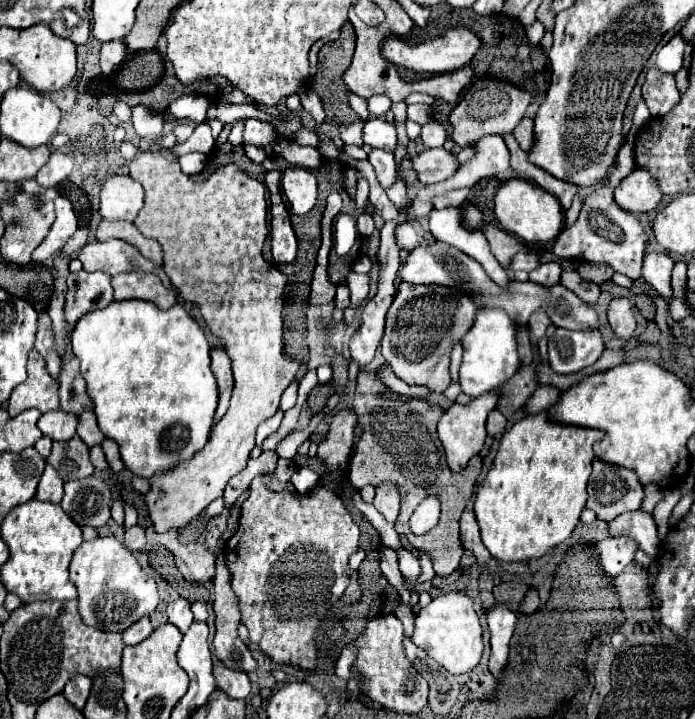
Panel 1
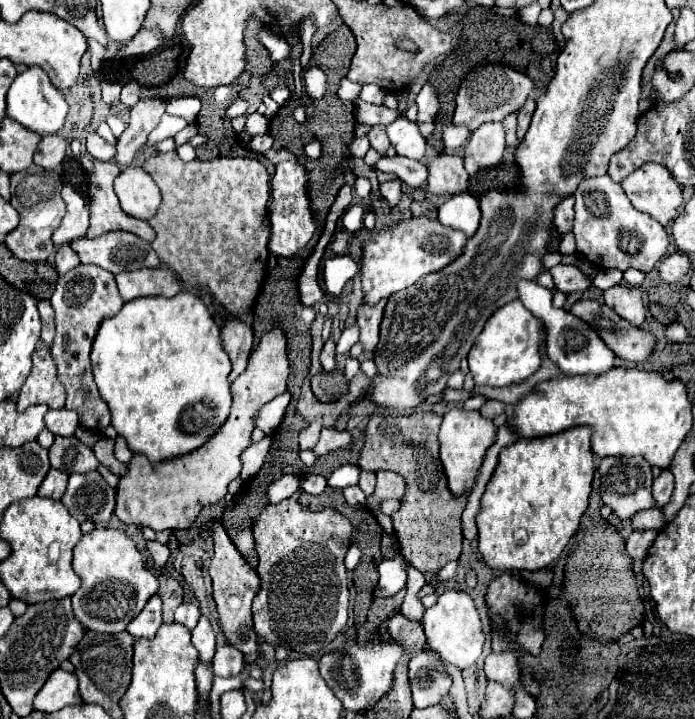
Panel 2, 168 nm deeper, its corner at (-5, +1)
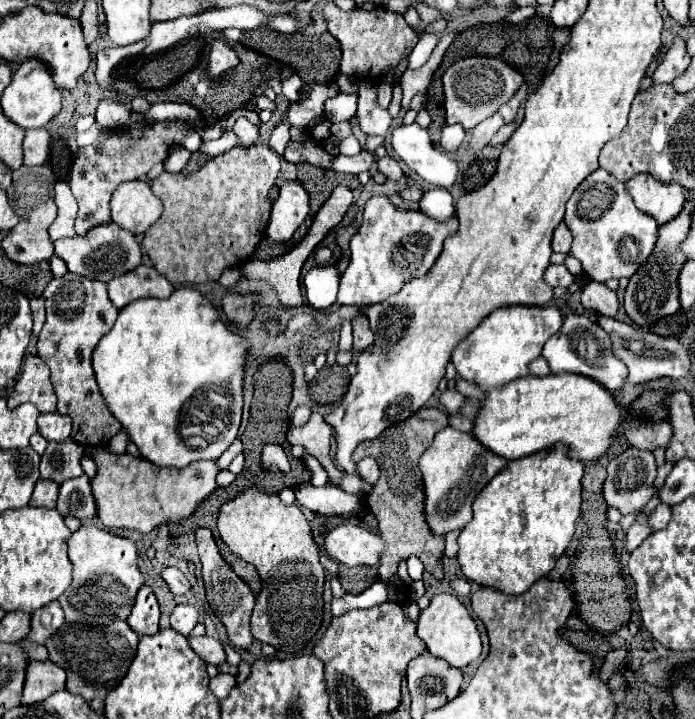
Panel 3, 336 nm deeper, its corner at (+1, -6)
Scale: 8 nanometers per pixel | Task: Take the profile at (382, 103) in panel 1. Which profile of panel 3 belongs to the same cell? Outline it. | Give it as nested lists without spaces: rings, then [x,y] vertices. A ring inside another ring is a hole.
[[[338,94],[326,102],[326,116],[332,122],[346,122],[356,114],[358,94]]]

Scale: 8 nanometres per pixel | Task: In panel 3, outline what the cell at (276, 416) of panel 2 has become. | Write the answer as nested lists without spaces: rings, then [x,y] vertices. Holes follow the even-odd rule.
[[[178,288],[166,300],[144,298],[144,300],[136,300],[130,306],[122,308],[114,328],[98,342],[98,348],[94,350],[94,356],[92,356],[92,366],[94,366],[96,382],[98,382],[98,388],[104,396],[106,406],[110,408],[114,418],[122,424],[122,430],[128,434],[128,438],[138,446],[140,454],[160,468],[186,468],[194,460],[218,458],[236,438],[236,434],[240,430],[240,420],[242,420],[242,392],[240,392],[240,388],[242,388],[242,376],[244,376],[244,350],[246,348],[248,348],[246,338],[232,332],[220,320],[220,316],[216,314],[216,308],[200,292],[196,292],[194,288]],[[192,436],[200,436],[206,442],[178,442],[178,438],[186,440],[186,438],[192,438]]]

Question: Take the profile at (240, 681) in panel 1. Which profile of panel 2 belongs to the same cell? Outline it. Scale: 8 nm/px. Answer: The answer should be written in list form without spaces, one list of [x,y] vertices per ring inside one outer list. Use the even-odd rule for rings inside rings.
[[[222,645],[222,647],[216,647],[216,655],[214,655],[214,661],[212,661],[212,671],[220,677],[234,677],[234,675],[240,675],[244,667],[244,655],[234,649],[232,645]]]

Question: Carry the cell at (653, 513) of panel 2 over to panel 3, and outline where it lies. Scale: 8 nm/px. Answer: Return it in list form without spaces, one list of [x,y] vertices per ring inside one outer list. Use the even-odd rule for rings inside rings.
[[[658,504],[658,508],[650,514],[648,518],[648,524],[650,524],[650,530],[658,532],[658,530],[664,530],[670,522],[670,506],[668,504]]]

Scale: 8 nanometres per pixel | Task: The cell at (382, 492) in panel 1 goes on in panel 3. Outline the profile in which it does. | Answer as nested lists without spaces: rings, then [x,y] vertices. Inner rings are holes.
[[[364,458],[358,462],[358,468],[360,468],[360,474],[364,480],[368,480],[370,484],[376,484],[378,478],[380,478],[380,470],[378,470],[378,464],[374,458]]]

